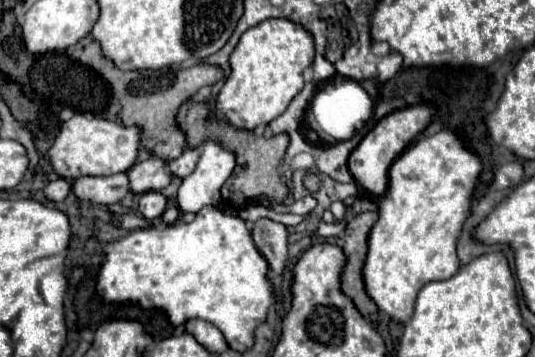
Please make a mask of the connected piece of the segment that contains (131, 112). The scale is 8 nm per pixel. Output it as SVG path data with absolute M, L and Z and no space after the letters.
M89 40L79 58L83 64L93 66L113 88L115 98L121 102L121 118L127 126L139 126L143 130L141 144L163 160L177 158L187 148L187 136L177 124L179 106L191 98L199 88L215 84L223 78L223 70L213 64L195 64L191 68L159 68L159 70L119 70L113 60L105 58L99 42Z

